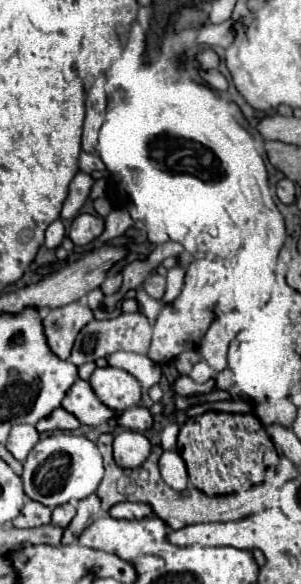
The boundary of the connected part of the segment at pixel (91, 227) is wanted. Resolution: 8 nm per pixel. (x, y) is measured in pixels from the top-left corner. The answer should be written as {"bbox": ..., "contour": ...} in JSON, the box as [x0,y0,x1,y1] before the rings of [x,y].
{"bbox":[70,214,104,246],"contour":[[[78,214],[70,226],[70,240],[76,246],[86,246],[104,230],[104,220],[94,214]]]}

